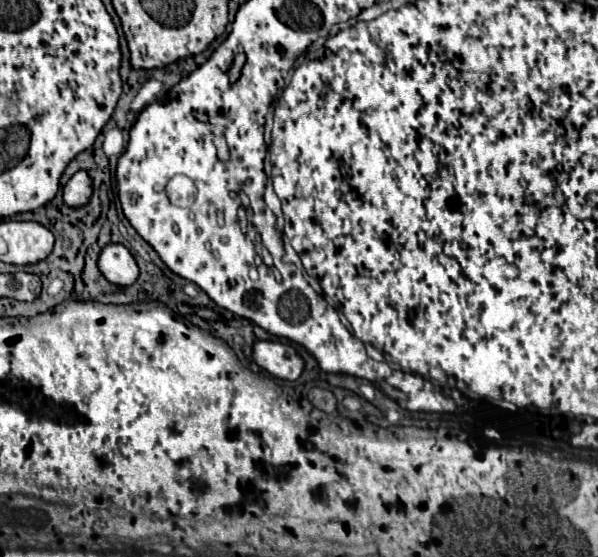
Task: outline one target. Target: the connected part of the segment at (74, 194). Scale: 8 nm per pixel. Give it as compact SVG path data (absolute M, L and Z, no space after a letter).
M78 171L64 187L64 201L70 207L80 207L84 203L88 203L92 195L92 187L90 187L90 179L84 171Z

